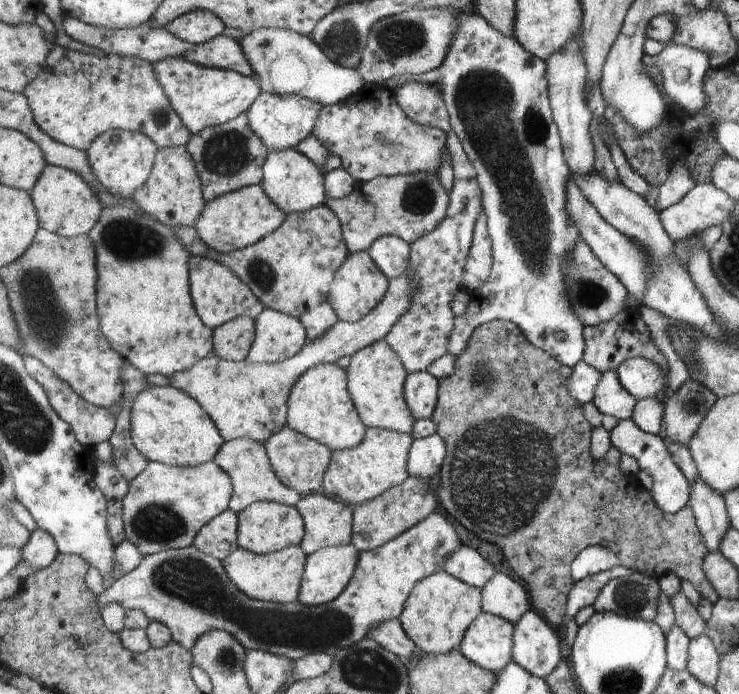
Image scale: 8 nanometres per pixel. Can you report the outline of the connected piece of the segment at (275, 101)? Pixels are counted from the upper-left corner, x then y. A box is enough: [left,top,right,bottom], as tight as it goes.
[247,91,324,151]

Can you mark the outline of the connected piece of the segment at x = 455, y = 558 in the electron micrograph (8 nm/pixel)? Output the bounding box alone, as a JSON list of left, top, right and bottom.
[444,546,497,590]

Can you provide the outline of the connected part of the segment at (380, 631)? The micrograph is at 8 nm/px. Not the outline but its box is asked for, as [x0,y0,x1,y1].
[367,620,424,660]

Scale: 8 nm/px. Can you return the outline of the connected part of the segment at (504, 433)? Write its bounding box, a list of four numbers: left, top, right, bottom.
[431,319,718,626]

